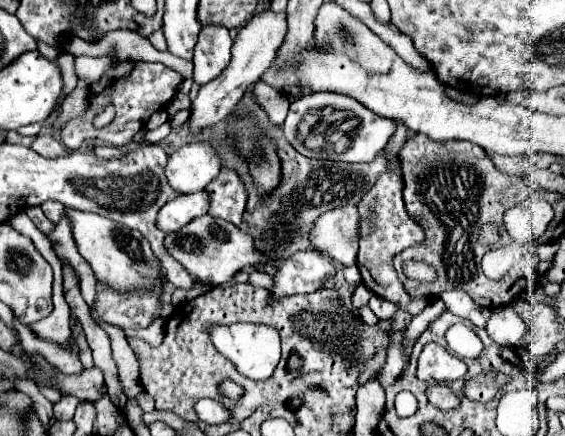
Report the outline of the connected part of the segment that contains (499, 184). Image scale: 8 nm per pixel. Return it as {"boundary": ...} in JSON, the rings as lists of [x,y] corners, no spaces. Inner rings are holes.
{"boundary":[[[421,133],[413,135],[405,141],[405,145],[399,151],[399,159],[401,159],[403,181],[405,181],[405,189],[403,189],[405,209],[425,229],[425,235],[427,235],[423,245],[419,245],[415,249],[411,247],[395,257],[395,269],[401,273],[399,279],[405,285],[407,293],[411,297],[419,297],[419,295],[437,297],[441,291],[447,291],[447,289],[463,289],[473,297],[473,301],[477,301],[479,305],[489,307],[489,309],[513,303],[519,297],[519,293],[523,291],[523,287],[517,283],[519,277],[505,277],[501,281],[491,281],[485,277],[485,273],[481,271],[481,257],[493,247],[483,247],[479,243],[479,231],[485,223],[495,223],[497,227],[501,227],[503,213],[529,197],[529,185],[527,185],[525,177],[513,177],[513,175],[501,173],[491,163],[491,157],[475,143],[469,143],[469,141],[433,141]],[[409,259],[417,259],[417,261],[423,261],[423,263],[435,267],[437,279],[431,283],[409,279],[403,273],[403,263]]]}

